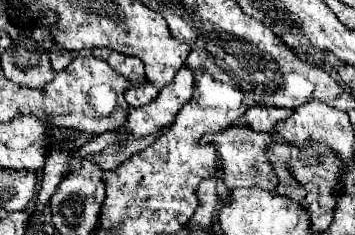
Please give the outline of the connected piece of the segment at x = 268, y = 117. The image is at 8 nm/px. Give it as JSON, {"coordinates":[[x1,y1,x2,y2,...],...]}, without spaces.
{"coordinates":[[250,107,244,117,248,127,252,127,254,131,272,131,276,121,286,119,288,115,292,115,292,109,280,109,280,107]]}

